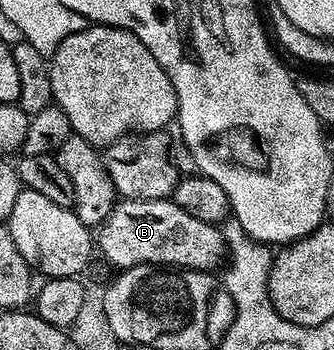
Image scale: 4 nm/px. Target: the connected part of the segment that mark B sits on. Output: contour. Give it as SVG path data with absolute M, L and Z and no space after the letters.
M120 199L97 229L97 252L115 270L138 264L161 264L205 272L215 270L215 267L218 269L224 263L227 243L223 241L223 233L216 225L201 222L201 218L193 218L193 214L185 214L185 210L181 210L174 199Z

